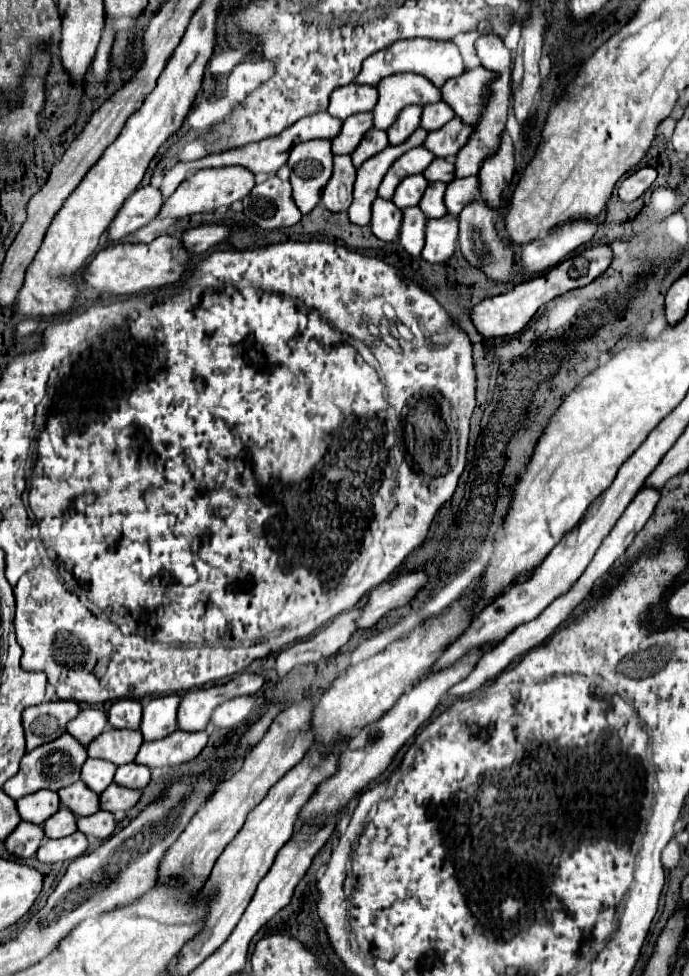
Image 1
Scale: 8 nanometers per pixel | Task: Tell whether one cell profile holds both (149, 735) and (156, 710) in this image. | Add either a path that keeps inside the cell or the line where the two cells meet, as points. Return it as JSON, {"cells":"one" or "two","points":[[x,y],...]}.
{"cells":"one","points":[[156,725]]}

